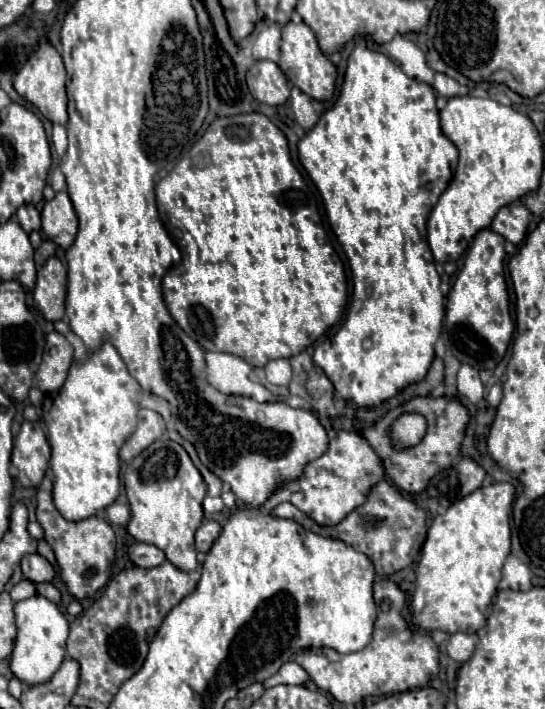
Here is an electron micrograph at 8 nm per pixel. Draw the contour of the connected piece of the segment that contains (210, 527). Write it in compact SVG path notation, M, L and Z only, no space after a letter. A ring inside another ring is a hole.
M206 520L198 530L196 530L196 550L198 552L208 552L214 544L214 540L220 536L222 526L216 520Z

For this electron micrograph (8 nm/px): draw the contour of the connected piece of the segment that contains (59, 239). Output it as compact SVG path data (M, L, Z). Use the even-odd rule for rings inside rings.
M58 192L50 202L44 204L42 232L48 240L62 248L72 246L72 240L78 232L78 218L66 192Z

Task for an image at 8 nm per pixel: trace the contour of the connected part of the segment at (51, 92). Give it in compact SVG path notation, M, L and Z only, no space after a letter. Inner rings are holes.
M42 42L40 50L24 64L24 68L14 78L14 90L26 102L30 102L46 120L50 120L52 124L60 124L60 126L66 126L68 122L68 112L66 112L68 98L66 98L64 84L66 84L66 70L64 70L62 58L48 42Z

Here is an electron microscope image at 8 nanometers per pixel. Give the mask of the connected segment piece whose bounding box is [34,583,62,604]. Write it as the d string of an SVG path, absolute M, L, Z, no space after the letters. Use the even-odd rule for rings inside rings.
M34 583L34 585L36 591L40 595L48 598L56 604L60 604L62 595L51 583Z

